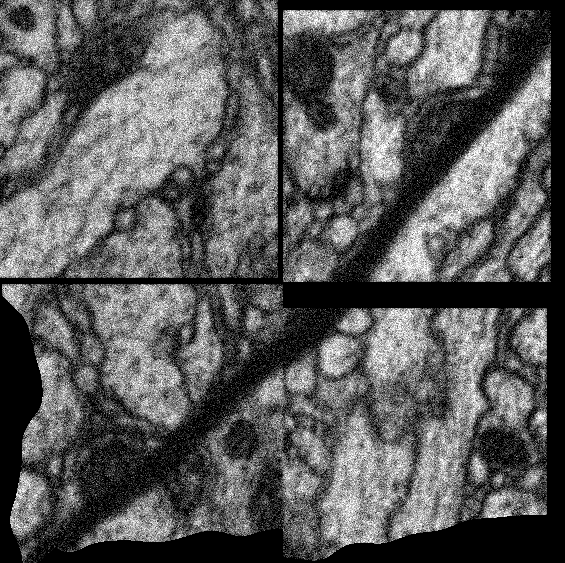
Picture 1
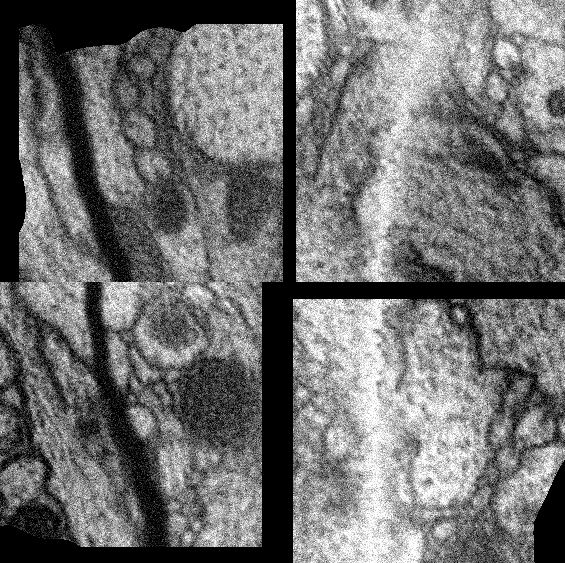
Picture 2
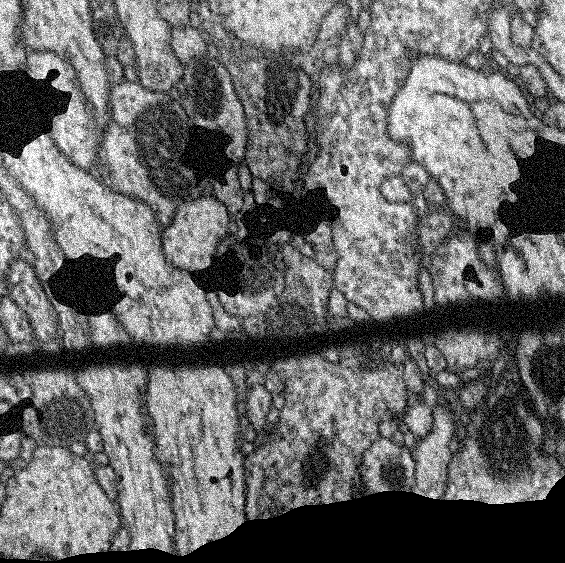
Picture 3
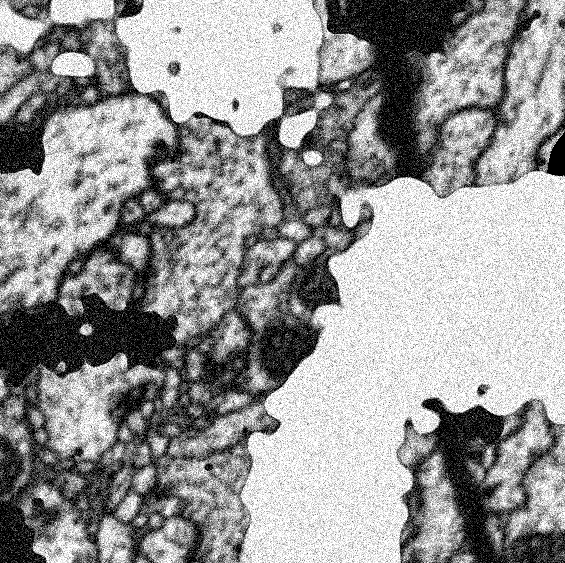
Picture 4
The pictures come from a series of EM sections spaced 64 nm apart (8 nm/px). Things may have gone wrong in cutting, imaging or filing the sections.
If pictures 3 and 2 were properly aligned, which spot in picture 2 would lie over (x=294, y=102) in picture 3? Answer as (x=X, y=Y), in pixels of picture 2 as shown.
(x=259, y=217)

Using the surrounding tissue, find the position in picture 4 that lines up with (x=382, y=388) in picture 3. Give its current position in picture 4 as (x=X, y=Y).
(x=172, y=469)

